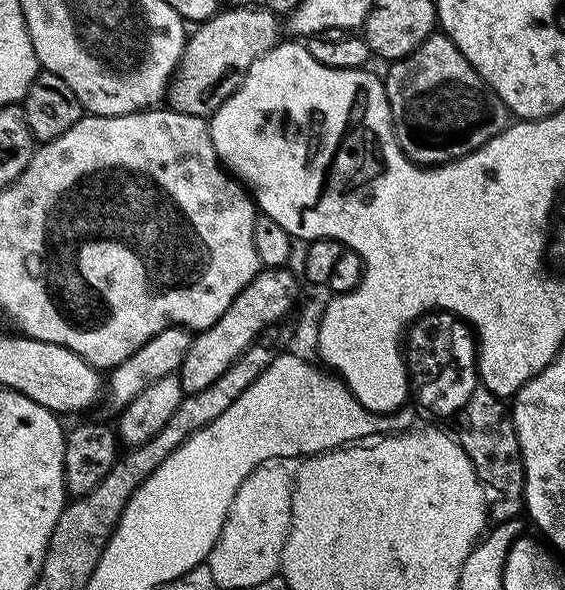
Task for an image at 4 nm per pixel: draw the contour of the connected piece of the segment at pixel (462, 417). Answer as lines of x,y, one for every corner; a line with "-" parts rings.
479,386
464,404
457,421
461,424
461,446
485,487
490,519
497,524
518,519
525,510
525,465
522,462
518,434
506,403
484,386

